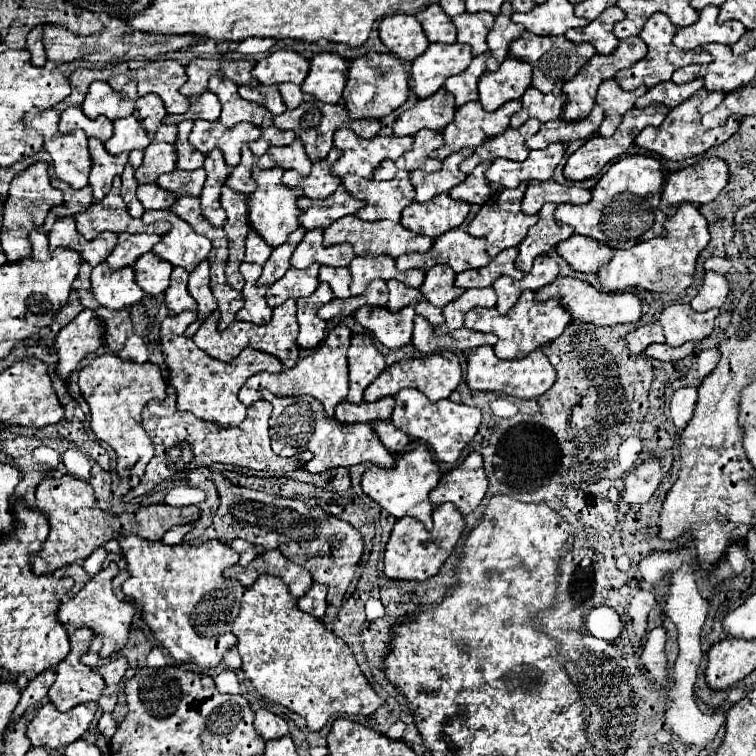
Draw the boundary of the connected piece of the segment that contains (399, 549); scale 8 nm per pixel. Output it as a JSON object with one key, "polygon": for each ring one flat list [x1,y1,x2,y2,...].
{"polygon":[[443,503,443,505,435,507,433,529,427,533,425,539,423,539,421,521,411,519,411,517,401,517,391,531,391,537,389,537,389,543,385,549,385,575,389,579,397,579,397,581,401,581,401,579,425,581,425,579,437,575,441,565,451,555,453,547,457,545,463,529,465,529,465,519,453,503]]}

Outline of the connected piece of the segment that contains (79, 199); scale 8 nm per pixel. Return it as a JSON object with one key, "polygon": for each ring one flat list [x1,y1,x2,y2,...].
{"polygon":[[51,179,51,185,63,193,63,203,59,207,51,209,57,217,73,217,77,213,83,213,93,203,93,193,91,193,89,185,79,191,71,189,69,185,65,185,59,179]]}

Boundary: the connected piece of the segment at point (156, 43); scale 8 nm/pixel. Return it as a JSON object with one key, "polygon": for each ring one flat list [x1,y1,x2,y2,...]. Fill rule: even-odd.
{"polygon":[[111,17,111,21,97,33,93,35,75,35,65,27,57,27,57,25,45,25,43,27,43,37,41,37,41,27,35,27,29,37,27,37,27,51,31,53,31,63,37,67,43,67,47,63,47,59,51,63,67,63,67,61,75,61,75,59,83,59,83,61,113,61,113,59,121,59,121,61,129,61,129,59,155,59,157,55,169,53,169,51,181,51,191,47,197,39,197,35,153,35,153,33,145,33,145,31,137,31,131,25,127,25,125,17]]}

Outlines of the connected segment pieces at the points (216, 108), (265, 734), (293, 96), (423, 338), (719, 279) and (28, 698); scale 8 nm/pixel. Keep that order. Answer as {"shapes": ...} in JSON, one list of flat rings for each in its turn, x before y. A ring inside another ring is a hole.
{"shapes":[[[205,91,193,99,191,109,187,111,187,119,205,119,205,121,217,121,221,113,221,103,215,93]],[[259,709,257,713,255,713,255,729,259,731,259,735,267,741,267,739,275,739,275,737,283,737,283,735,287,735,289,731,289,727,287,727,287,723,281,719,281,717,277,717,275,713,271,713,271,711,267,711,267,709]],[[281,83,279,91,287,109,295,109,303,103,303,91,295,83]],[[415,315,413,345,421,353,435,353,435,351,439,351,439,335,435,333,433,325,421,315]],[[707,271,697,297,691,301,691,307,693,307,693,311,707,311,707,309,713,309,713,307,721,309,727,295,729,295,727,279,723,275]],[[49,669,49,671,45,671,45,673,39,673,37,677,33,677,33,679,29,681,27,689,23,691,19,705,17,705,15,711,13,711,11,723,15,723,23,713,27,713,29,709,33,709,33,705,41,703,41,699,47,697,47,691,49,691,49,687,53,685,53,681,55,681,55,669]]]}

